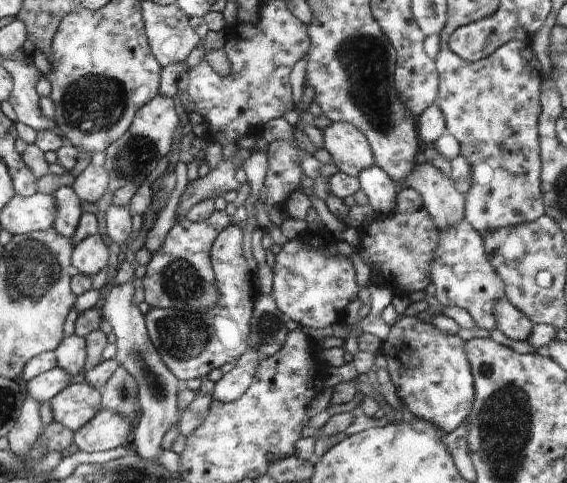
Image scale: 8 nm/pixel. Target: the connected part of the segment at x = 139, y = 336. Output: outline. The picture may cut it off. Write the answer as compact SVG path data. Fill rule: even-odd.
M128 281L123 285L114 285L102 309L106 317L109 331L116 335L116 348L118 349L115 359L124 367L136 381L137 399L139 404L140 421L132 431L131 447L135 454L141 459L159 460L162 453L162 438L166 431L179 423L181 413L177 409L177 393L180 388L180 381L168 370L162 362L156 347L152 345L148 337L145 323L145 315L139 311L134 303L134 284Z

